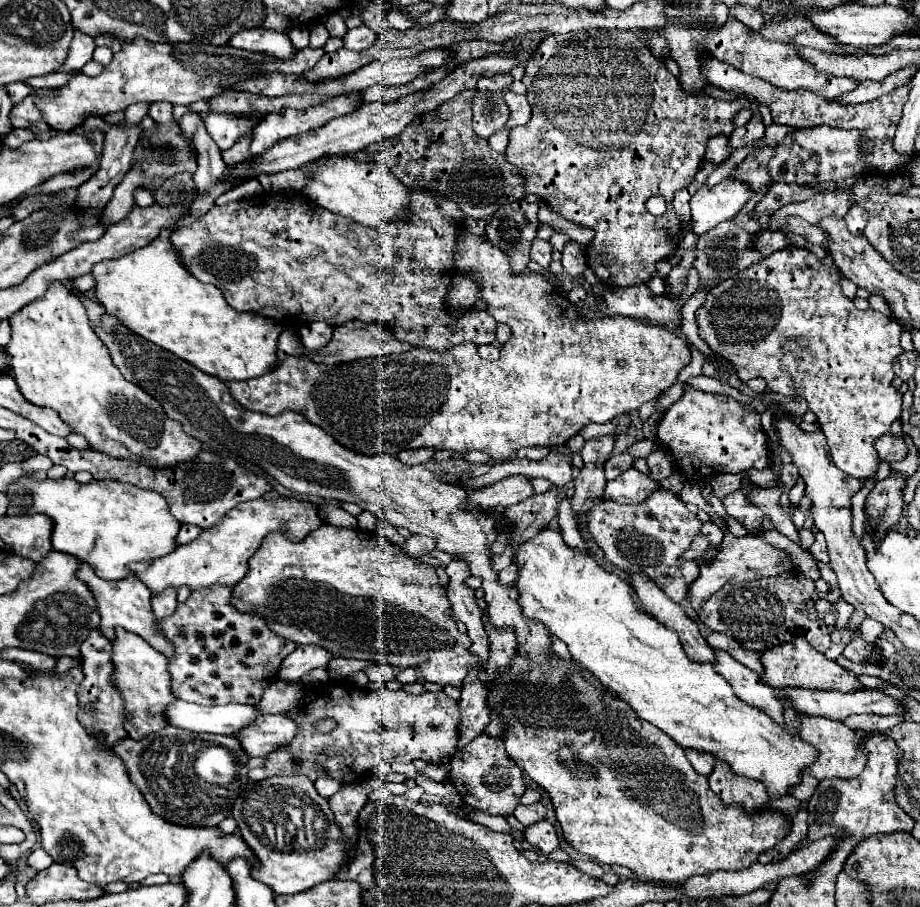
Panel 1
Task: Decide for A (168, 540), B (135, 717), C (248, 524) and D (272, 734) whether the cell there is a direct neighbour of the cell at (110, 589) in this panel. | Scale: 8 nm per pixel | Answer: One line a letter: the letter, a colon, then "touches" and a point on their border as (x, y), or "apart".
A: touches (99, 576)
B: touches (142, 638)
C: touches (143, 583)
D: apart

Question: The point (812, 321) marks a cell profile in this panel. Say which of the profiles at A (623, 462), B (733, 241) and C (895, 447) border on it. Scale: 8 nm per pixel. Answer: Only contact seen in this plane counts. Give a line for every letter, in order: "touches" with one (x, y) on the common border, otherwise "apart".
A: apart
B: touches (737, 272)
C: touches (876, 447)

